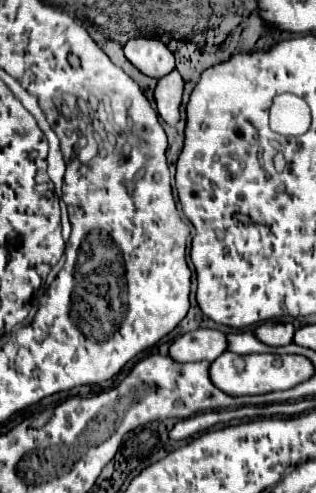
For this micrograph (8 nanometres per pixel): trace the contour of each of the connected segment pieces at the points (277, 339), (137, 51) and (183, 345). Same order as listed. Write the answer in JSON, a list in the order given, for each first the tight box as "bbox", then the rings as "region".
[{"bbox":[254,322,296,346],"region":[[[264,322],[254,330],[254,334],[268,346],[286,346],[294,342],[296,326],[282,322]]]},{"bbox":[124,38,174,78],"region":[[[134,38],[124,46],[126,58],[146,76],[162,78],[174,70],[174,54],[158,38]]]},{"bbox":[170,328,228,362],"region":[[[200,328],[176,338],[170,346],[170,356],[180,362],[200,362],[200,360],[214,362],[226,350],[228,338],[224,332]]]}]

